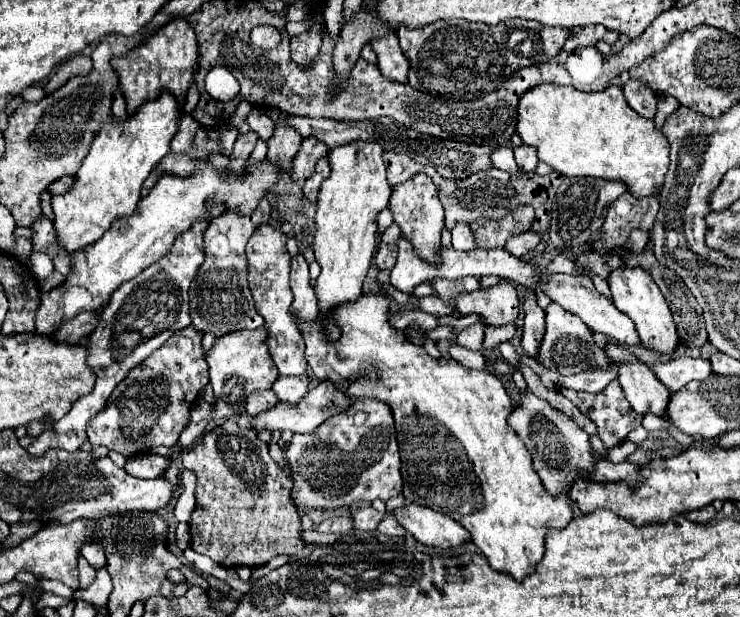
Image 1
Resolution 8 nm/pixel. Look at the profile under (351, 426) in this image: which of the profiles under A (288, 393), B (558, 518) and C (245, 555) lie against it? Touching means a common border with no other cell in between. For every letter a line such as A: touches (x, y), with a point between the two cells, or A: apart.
A: apart
B: touches (394, 429)
C: touches (290, 489)

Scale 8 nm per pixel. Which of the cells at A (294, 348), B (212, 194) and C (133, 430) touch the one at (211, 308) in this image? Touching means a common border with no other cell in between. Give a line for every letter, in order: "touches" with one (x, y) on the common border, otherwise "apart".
A: touches (247, 274)
B: touches (247, 213)
C: touches (196, 329)

